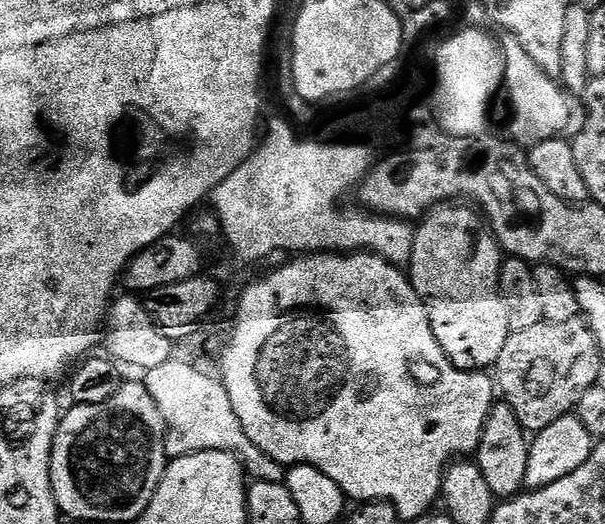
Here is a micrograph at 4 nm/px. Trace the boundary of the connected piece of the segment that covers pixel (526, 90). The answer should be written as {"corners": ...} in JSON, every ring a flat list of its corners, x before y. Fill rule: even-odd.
{"corners":[[504,35,501,47,505,96,507,92,511,99,510,135,523,146,556,139,562,133,559,131,571,120,571,104,567,101,566,94,558,88,560,85,552,77,543,73,541,66,525,52,518,38]]}

